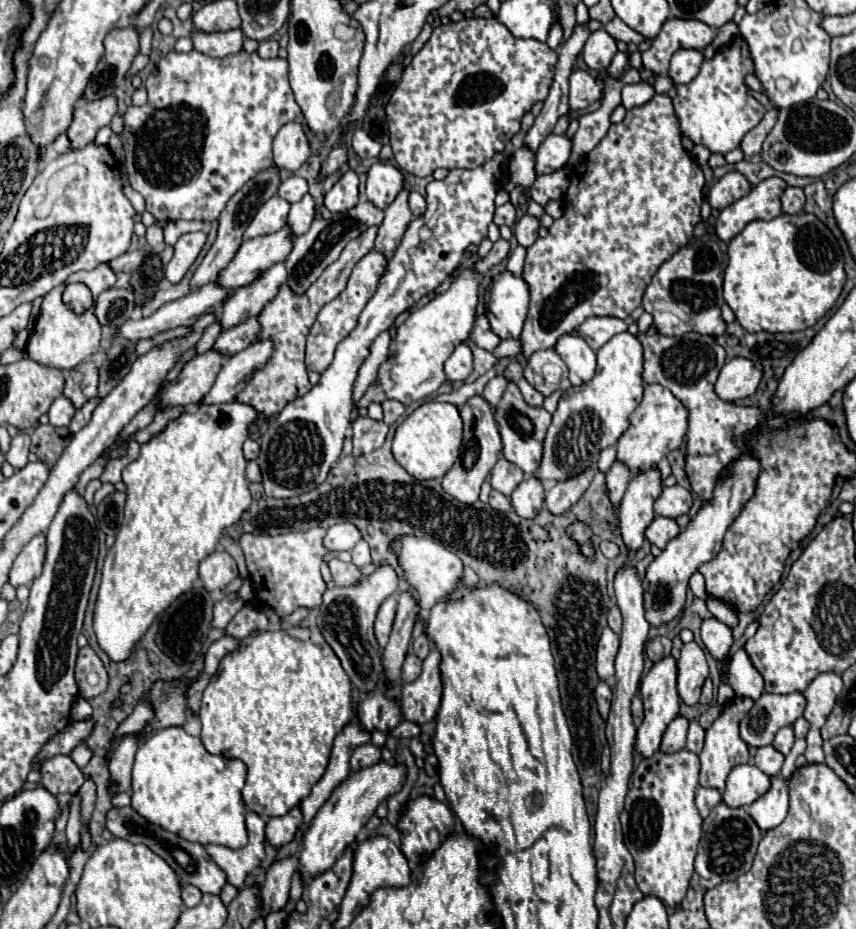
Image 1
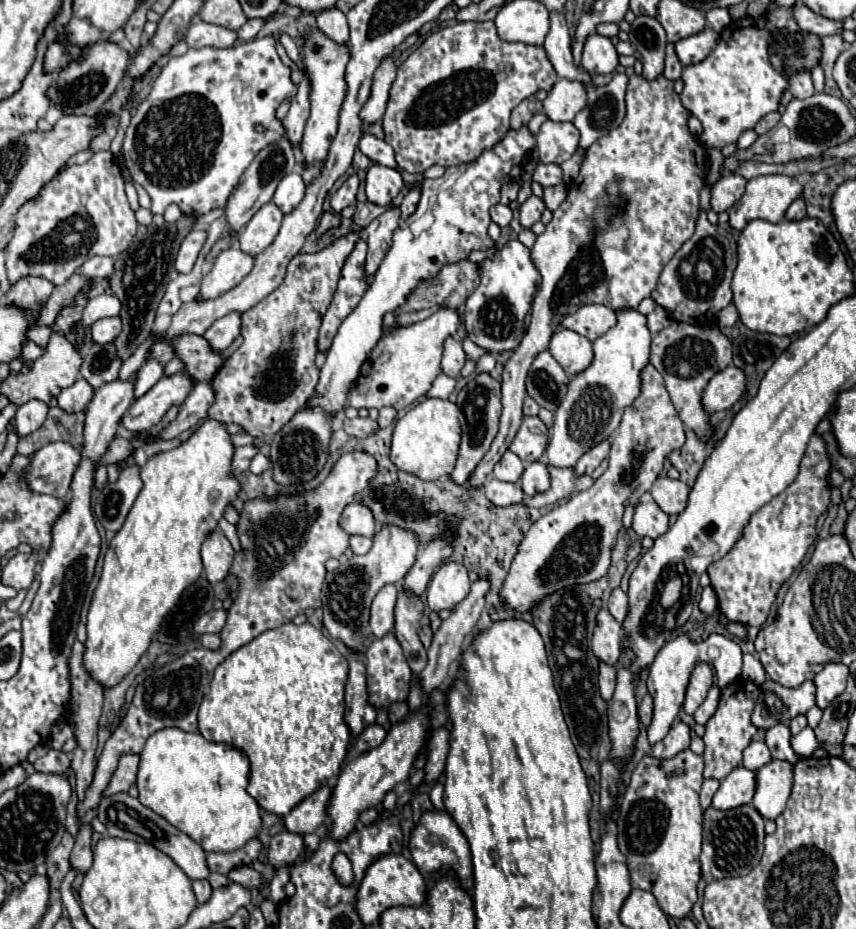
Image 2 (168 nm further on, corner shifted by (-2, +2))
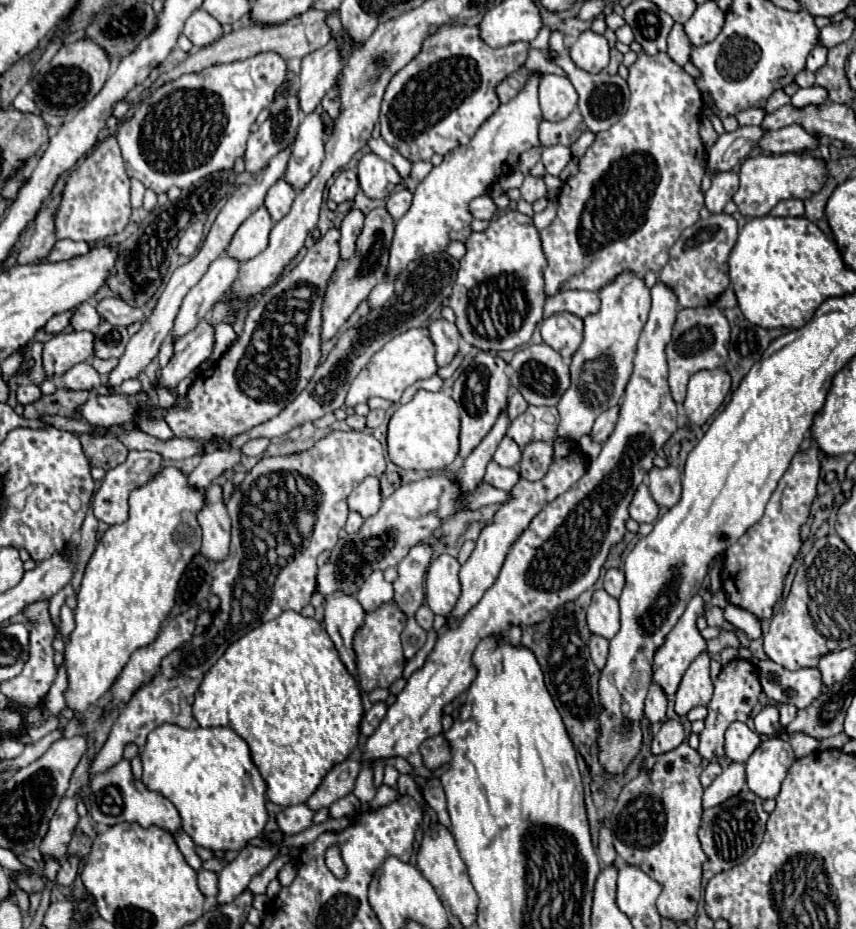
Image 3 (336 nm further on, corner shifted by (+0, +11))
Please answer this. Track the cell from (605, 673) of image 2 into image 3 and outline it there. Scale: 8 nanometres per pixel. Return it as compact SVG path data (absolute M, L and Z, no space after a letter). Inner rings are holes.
M590 635L590 643L588 643L588 649L590 649L590 655L592 655L592 661L598 669L604 667L606 663L606 657L608 657L608 641L600 635Z

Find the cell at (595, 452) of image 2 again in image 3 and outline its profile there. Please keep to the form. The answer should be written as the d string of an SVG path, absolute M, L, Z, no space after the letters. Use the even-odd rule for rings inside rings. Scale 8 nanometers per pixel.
M618 407L606 409L606 411L596 419L596 423L594 423L594 427L592 427L592 437L594 437L598 443L604 443L604 441L610 437L616 421L618 421Z

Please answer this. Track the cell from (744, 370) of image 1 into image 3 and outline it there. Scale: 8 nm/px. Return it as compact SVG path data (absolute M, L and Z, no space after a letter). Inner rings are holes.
M724 369L698 371L690 377L688 393L684 399L684 413L688 417L688 429L702 427L710 415L722 405L730 391L730 375Z

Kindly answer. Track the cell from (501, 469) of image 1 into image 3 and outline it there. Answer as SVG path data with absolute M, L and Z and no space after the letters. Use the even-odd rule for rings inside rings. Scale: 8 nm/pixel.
M506 435L502 441L500 441L500 445L498 445L498 449L496 449L496 453L494 453L494 461L498 463L498 465L502 465L502 467L518 467L518 463L520 463L520 447Z

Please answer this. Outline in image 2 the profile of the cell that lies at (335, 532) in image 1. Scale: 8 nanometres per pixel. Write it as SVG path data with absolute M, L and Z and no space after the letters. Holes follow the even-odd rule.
M348 504L340 516L340 526L348 536L372 536L374 534L374 518L372 512L362 504Z

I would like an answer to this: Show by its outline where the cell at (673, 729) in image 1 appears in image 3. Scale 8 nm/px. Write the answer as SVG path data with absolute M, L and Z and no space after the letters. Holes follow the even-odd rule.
M666 721L658 735L652 739L652 753L654 755L664 755L672 749L676 749L684 741L684 729L678 721Z

